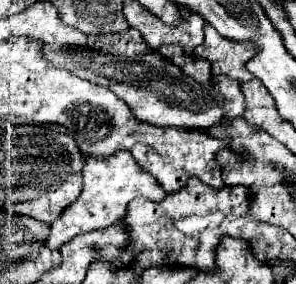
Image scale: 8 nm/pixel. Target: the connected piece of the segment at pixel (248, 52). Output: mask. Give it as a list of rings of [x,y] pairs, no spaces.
[[[205,24],[205,40],[197,46],[195,54],[211,62],[213,74],[229,74],[235,80],[247,82],[255,76],[245,68],[245,64],[257,54],[253,42],[235,42],[223,38],[211,24]]]

